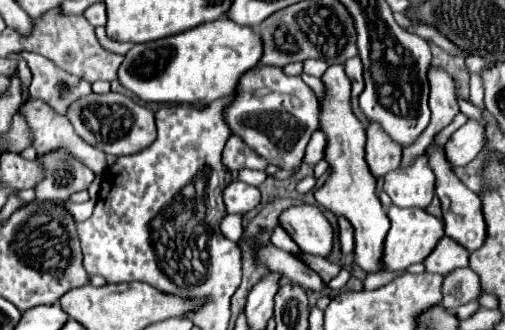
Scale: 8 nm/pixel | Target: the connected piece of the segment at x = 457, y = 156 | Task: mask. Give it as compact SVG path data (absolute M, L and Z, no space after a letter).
M469 120L465 126L461 126L445 144L445 156L451 168L467 166L481 152L483 136L485 128L475 120Z

